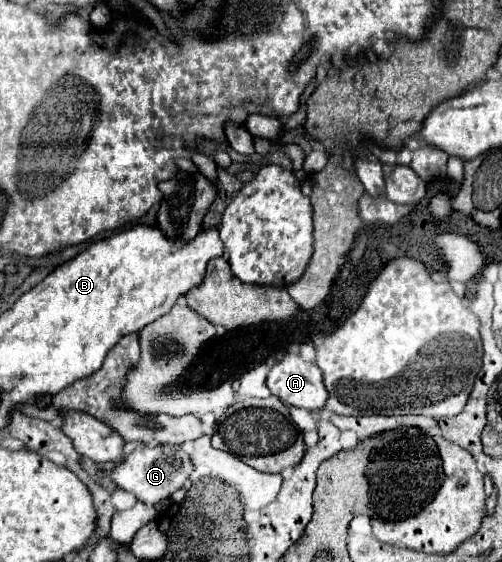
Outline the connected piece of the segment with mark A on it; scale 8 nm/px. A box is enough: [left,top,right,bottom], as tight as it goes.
[267,354,329,410]

